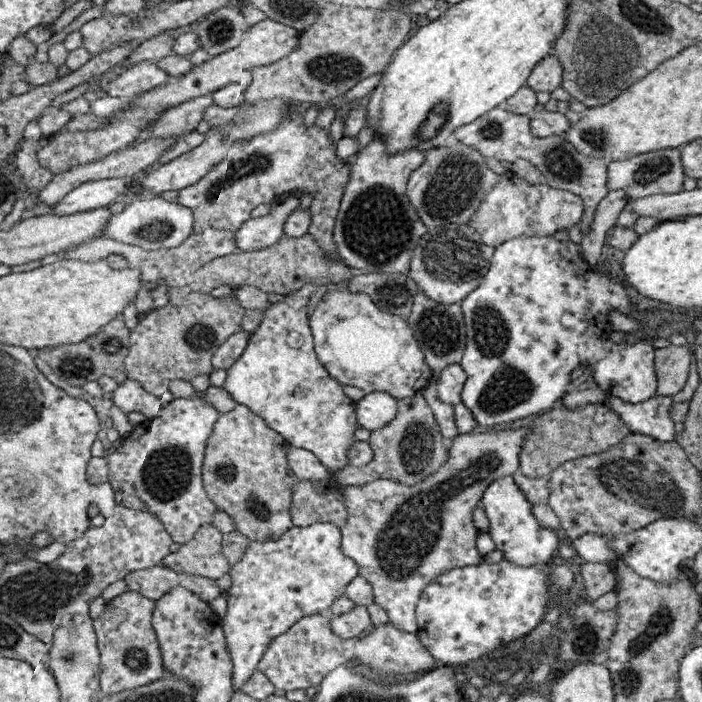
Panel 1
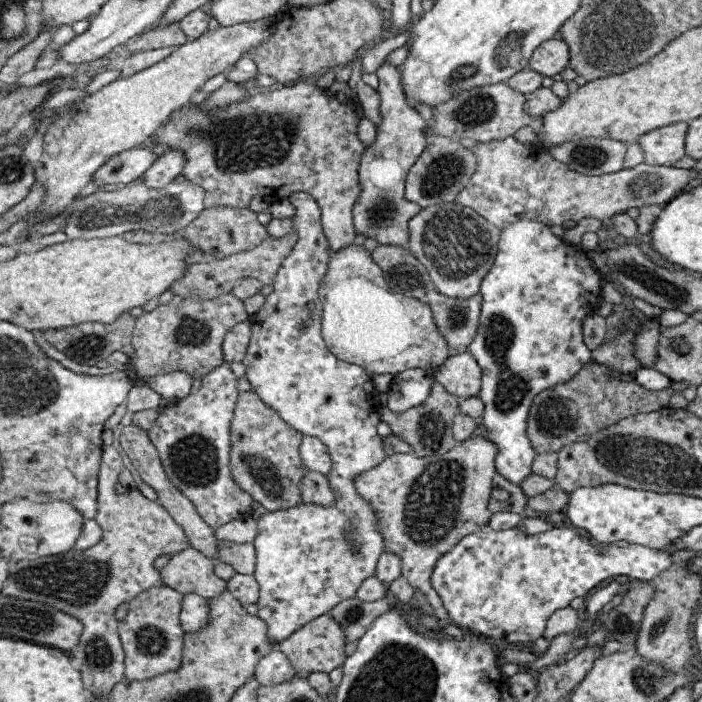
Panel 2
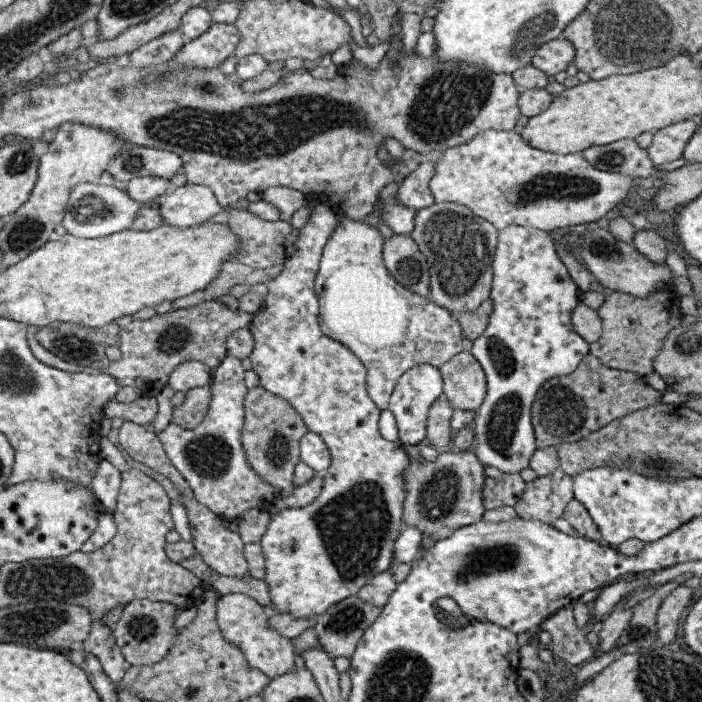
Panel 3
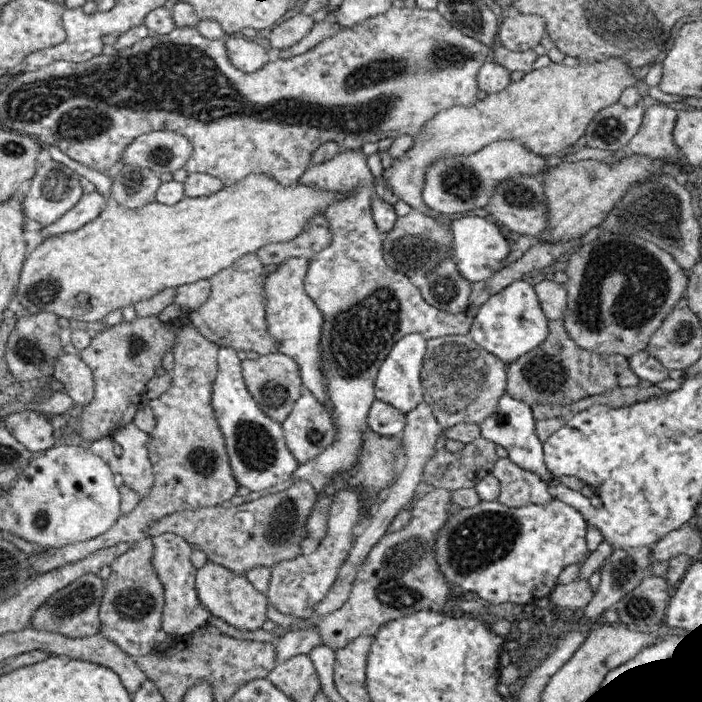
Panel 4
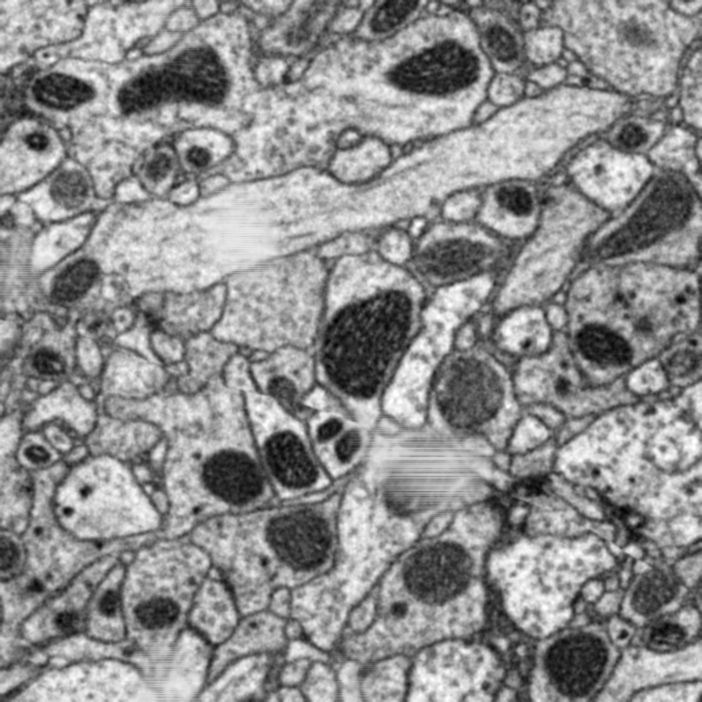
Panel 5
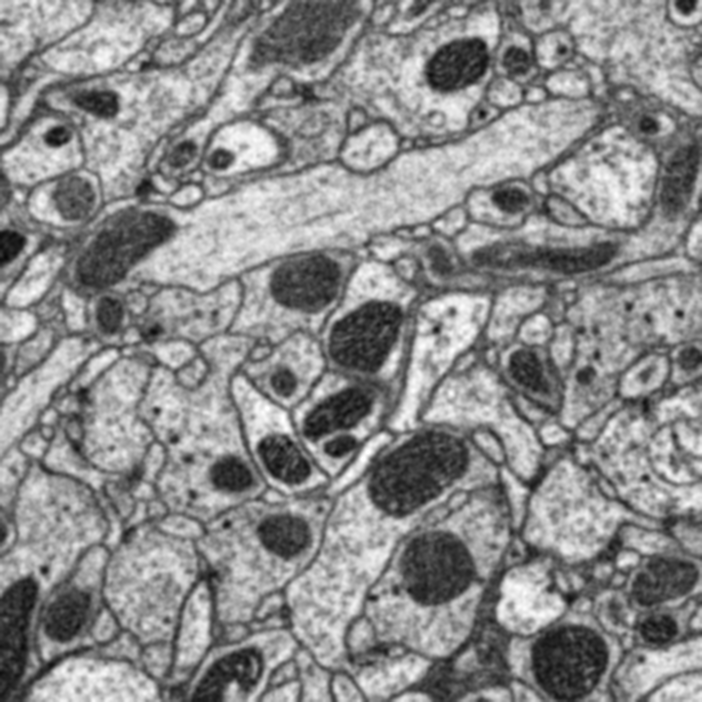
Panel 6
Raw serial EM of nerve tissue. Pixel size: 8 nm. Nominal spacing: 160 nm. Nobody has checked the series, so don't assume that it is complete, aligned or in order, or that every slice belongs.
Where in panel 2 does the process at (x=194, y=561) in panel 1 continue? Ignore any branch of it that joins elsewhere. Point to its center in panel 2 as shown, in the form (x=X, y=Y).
(x=241, y=557)

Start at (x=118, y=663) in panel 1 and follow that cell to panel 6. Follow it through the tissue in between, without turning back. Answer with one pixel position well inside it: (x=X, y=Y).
(x=146, y=581)

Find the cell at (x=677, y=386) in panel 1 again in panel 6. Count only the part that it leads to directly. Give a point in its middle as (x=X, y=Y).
(x=688, y=361)

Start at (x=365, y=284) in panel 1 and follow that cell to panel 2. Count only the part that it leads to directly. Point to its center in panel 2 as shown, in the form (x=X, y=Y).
(x=403, y=274)

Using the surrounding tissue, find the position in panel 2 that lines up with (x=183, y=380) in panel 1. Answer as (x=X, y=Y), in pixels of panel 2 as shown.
(x=193, y=374)

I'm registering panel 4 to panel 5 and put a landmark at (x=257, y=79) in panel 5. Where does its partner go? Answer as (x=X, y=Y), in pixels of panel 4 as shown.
(x=237, y=75)

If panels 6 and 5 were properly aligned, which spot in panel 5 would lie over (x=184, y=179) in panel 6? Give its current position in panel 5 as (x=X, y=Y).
(x=175, y=175)

